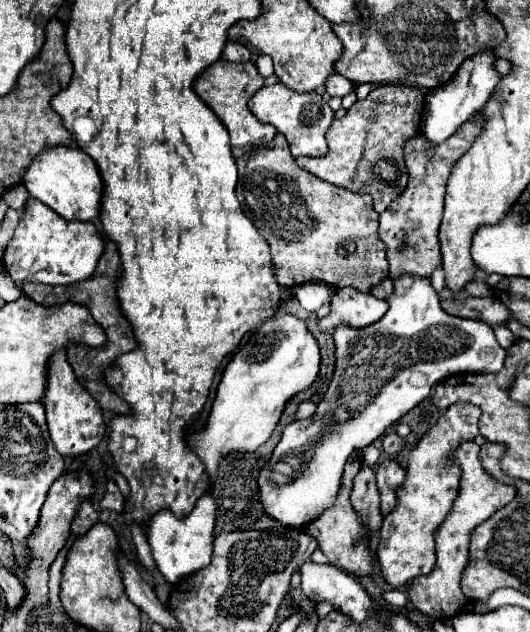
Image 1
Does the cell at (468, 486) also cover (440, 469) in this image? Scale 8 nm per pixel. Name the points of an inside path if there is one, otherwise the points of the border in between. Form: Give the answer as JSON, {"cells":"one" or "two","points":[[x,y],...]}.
{"cells":"two","points":[[445,519],[459,494],[459,481],[461,478],[460,469],[452,464],[450,458],[461,443],[470,441]]}

